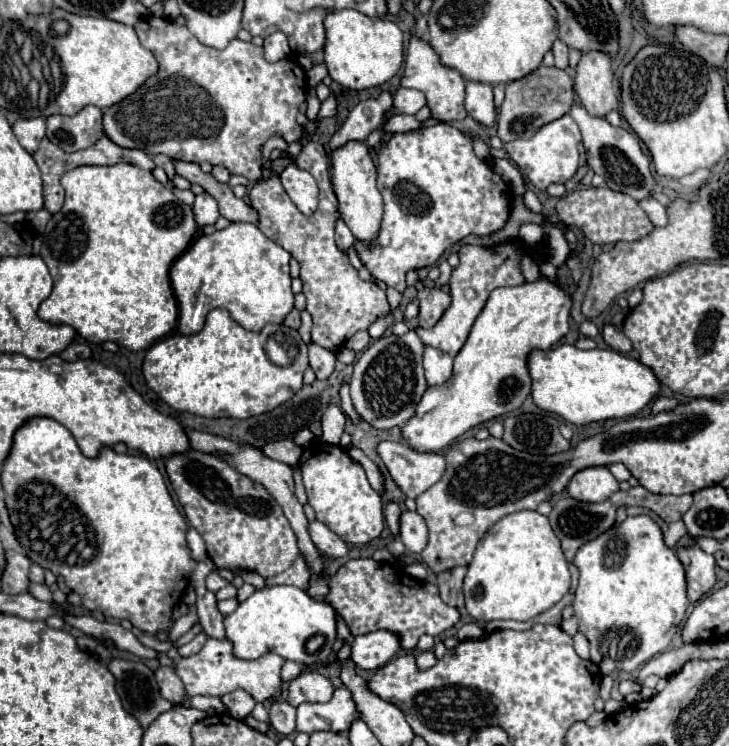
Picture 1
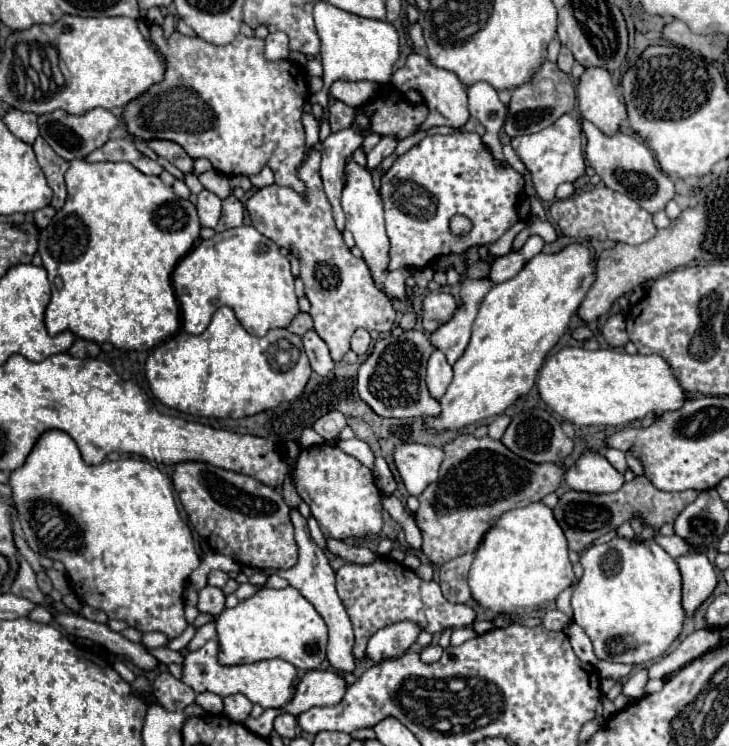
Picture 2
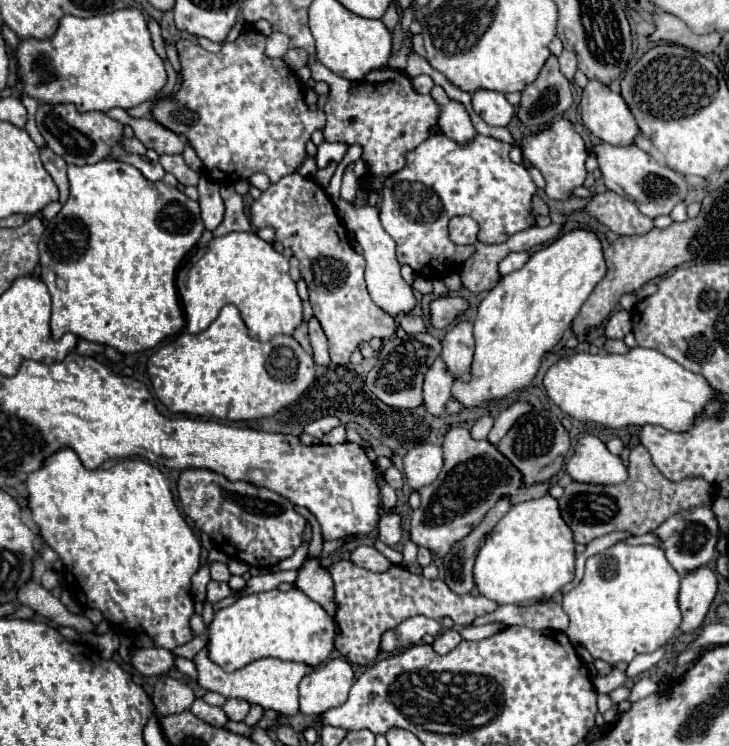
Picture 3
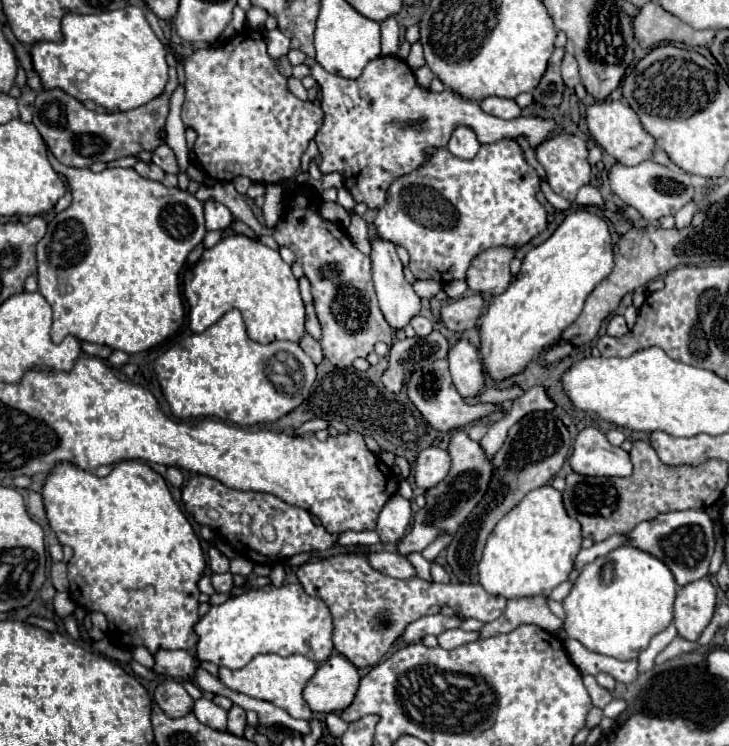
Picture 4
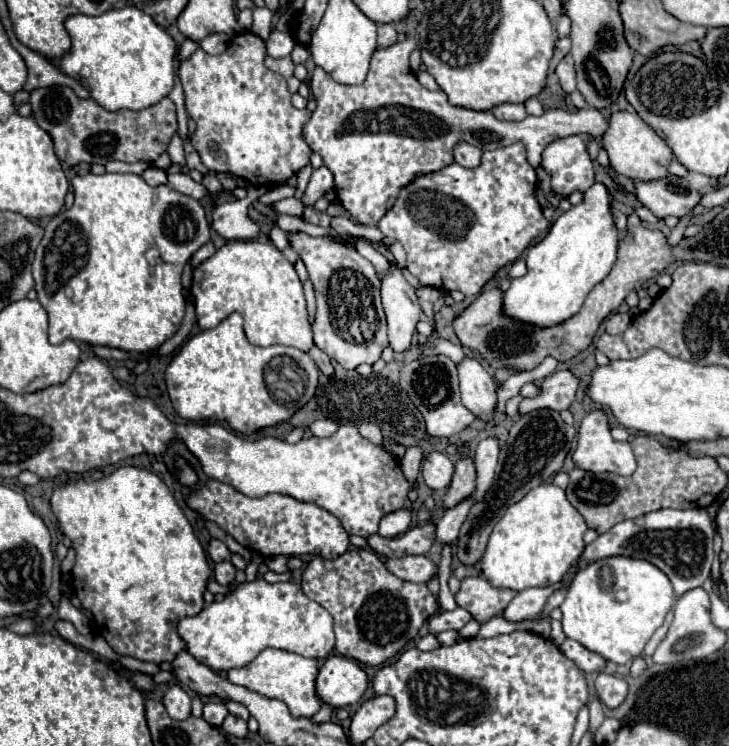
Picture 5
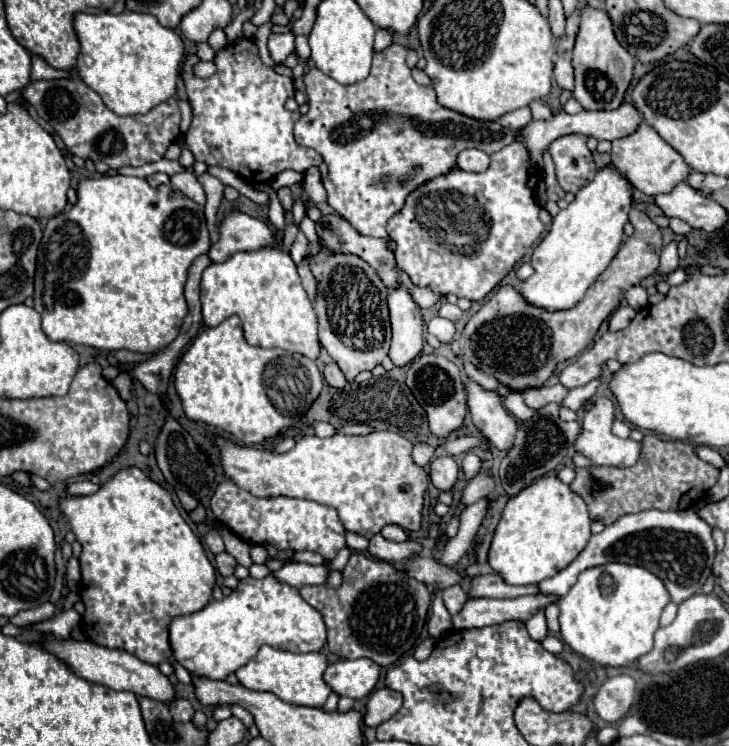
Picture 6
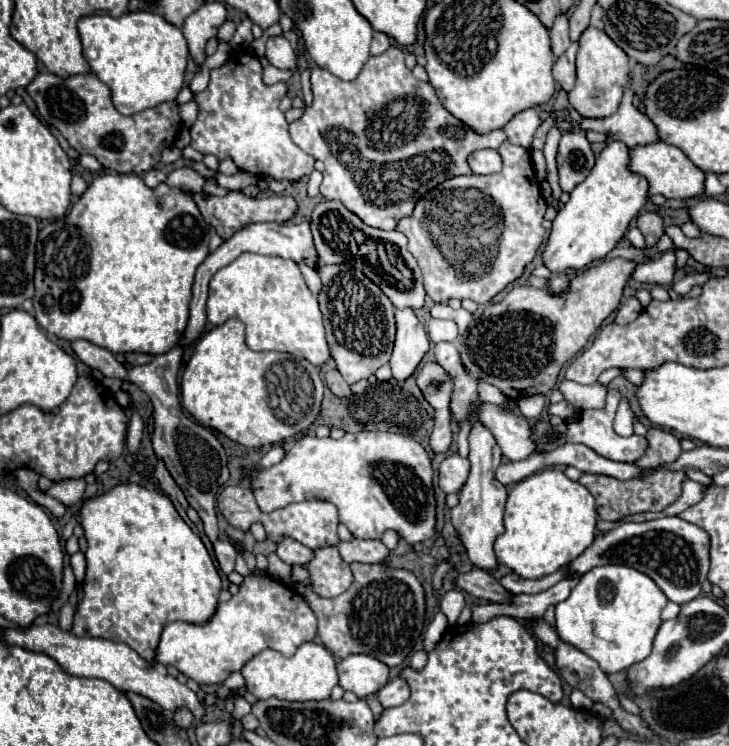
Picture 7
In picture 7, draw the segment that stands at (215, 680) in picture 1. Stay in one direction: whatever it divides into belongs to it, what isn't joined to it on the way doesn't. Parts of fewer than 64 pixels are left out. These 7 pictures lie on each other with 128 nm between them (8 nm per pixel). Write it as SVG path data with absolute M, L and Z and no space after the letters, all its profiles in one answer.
M308 642L302 644L294 656L286 658L276 650L262 650L260 654L256 654L244 668L242 668L242 676L246 680L246 688L250 694L254 694L258 700L266 700L266 698L280 698L280 700L298 700L298 702L306 702L306 700L326 700L330 698L332 688L338 684L338 674L336 674L336 662L332 658L332 654L316 644L316 642Z

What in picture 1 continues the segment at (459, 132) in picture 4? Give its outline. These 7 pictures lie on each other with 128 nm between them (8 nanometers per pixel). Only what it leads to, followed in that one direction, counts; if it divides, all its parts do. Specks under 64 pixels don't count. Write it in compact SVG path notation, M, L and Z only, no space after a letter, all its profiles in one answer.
M414 34L410 38L410 42L408 42L402 86L422 90L426 94L432 116L438 118L440 122L452 122L452 120L464 120L466 118L466 110L464 110L464 78L454 68L448 68L448 66L440 64L440 56L434 52L434 48L426 40L422 40L422 38L414 36Z

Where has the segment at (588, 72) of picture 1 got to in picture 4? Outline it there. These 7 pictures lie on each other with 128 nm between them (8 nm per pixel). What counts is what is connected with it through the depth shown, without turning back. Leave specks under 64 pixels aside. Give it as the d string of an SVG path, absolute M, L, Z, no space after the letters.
M600 100L600 102L588 104L586 106L586 124L588 124L592 138L618 162L622 162L626 166L636 166L636 164L652 158L652 150L656 148L656 142L648 132L644 132L636 112L628 106L628 102Z

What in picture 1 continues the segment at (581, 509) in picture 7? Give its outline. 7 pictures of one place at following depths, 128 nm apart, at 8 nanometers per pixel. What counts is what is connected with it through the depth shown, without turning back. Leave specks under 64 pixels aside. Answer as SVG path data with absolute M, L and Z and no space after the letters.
M522 510L504 516L478 542L464 578L468 614L478 622L520 620L526 622L550 610L570 588L570 570L560 540L546 516Z

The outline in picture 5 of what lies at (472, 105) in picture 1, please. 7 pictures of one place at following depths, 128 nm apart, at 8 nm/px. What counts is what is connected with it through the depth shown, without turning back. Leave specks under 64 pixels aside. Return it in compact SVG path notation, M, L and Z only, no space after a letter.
M498 104L492 108L492 114L498 120L524 120L528 116L524 104Z

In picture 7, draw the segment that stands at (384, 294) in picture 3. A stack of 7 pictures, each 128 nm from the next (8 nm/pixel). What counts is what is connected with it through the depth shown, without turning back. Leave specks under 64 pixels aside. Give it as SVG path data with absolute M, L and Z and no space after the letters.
M396 308L396 342L390 358L396 380L406 380L428 352L428 332L412 308Z

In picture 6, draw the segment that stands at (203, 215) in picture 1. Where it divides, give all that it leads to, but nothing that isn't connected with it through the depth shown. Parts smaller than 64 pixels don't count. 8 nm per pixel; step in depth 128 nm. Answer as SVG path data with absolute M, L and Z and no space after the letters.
M230 210L220 222L220 238L210 248L212 262L224 262L234 252L252 252L274 244L274 230L258 218L252 218L240 210Z

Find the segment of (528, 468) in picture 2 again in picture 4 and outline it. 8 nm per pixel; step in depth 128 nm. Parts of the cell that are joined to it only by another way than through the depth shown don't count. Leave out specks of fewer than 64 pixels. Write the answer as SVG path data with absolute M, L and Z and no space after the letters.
M462 428L454 430L454 434L448 442L448 454L452 458L452 468L440 484L426 490L426 494L424 494L426 496L426 506L420 508L414 514L416 520L414 520L412 530L398 542L398 552L400 554L422 552L438 536L454 534L460 528L460 524L472 514L472 508L476 508L476 504L484 498L484 494L490 486L490 480L492 480L492 474L494 474L494 464L484 454L482 446L478 442L470 440L468 434L464 434Z

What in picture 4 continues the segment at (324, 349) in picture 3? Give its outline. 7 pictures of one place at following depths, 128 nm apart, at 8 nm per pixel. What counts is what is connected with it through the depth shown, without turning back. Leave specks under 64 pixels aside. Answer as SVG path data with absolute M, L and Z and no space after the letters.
M312 304L306 306L306 332L312 338L316 338L316 340L320 340L320 336L322 336L322 328L320 328L320 322L316 318L316 312L314 312L314 306Z

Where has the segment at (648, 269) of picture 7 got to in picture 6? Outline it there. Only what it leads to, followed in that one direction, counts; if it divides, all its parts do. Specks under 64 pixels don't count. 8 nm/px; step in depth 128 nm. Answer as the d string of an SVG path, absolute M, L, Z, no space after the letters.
M670 242L670 244L664 246L664 250L662 250L658 272L670 274L672 270L678 268L678 264L680 264L680 260L678 260L678 252L676 252L676 242Z

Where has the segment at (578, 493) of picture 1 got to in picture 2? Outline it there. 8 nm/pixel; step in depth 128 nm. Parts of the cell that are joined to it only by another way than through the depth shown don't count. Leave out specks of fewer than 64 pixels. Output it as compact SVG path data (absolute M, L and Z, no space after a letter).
M584 450L578 462L568 468L566 484L576 492L610 494L622 488L624 476L614 470L604 456Z

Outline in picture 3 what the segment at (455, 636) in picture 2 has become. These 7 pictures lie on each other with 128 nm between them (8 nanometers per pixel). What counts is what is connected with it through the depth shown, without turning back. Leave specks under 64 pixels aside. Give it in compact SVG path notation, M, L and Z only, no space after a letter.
M484 624L484 626L464 626L458 630L462 640L484 640L496 632L500 632L502 624Z

